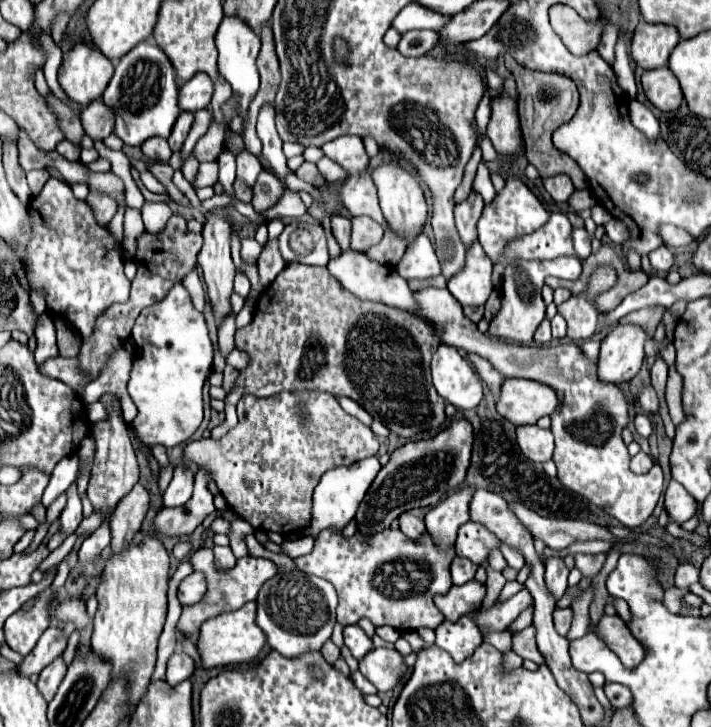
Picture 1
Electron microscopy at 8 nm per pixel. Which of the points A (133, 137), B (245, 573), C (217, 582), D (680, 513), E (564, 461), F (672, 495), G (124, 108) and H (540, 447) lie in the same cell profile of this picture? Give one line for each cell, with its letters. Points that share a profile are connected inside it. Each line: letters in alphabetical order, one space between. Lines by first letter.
A G
B C
D F
E
H

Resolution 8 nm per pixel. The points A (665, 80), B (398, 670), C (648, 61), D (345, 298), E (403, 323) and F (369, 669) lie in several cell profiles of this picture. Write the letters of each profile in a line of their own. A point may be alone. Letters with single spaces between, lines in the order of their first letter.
A
B F
C
D E

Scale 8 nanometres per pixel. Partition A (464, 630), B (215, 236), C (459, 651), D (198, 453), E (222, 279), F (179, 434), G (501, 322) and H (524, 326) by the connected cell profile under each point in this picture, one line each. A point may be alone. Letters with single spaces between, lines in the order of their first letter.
A C
B E
D
F
G H

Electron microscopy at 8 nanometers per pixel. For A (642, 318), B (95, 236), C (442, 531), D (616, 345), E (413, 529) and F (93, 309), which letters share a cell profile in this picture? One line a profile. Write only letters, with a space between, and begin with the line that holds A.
A
B F
C
D
E

